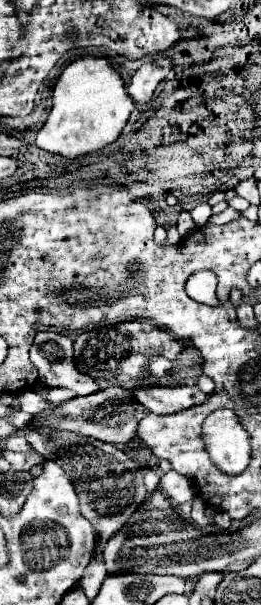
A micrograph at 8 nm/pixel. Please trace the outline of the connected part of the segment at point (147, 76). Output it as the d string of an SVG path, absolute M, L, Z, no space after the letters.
M167 57L147 61L141 69L137 69L137 73L133 75L127 87L127 93L131 95L131 99L139 105L147 103L153 97L157 85L167 77L169 69L171 69L171 61Z

